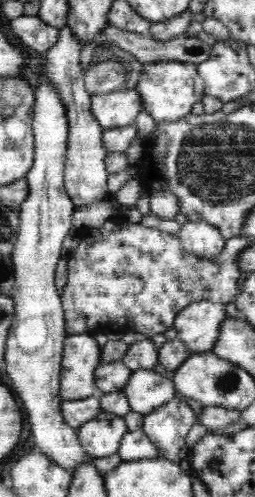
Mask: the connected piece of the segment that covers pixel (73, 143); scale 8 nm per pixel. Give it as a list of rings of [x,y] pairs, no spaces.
[[[59,28],[59,40],[53,48],[45,53],[46,80],[56,88],[66,108],[69,125],[68,149],[64,170],[64,187],[76,207],[105,201],[109,197],[105,156],[107,150],[103,146],[103,130],[91,113],[91,95],[86,91],[84,72],[81,70],[81,50],[78,40],[70,32],[70,28]]]

